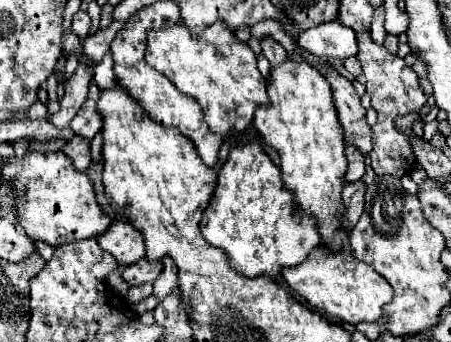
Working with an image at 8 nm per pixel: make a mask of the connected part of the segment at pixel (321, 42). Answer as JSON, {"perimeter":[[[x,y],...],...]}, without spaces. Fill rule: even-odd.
{"perimeter":[[[325,22],[317,28],[301,32],[299,46],[321,58],[349,58],[357,54],[355,32],[341,22]]]}

